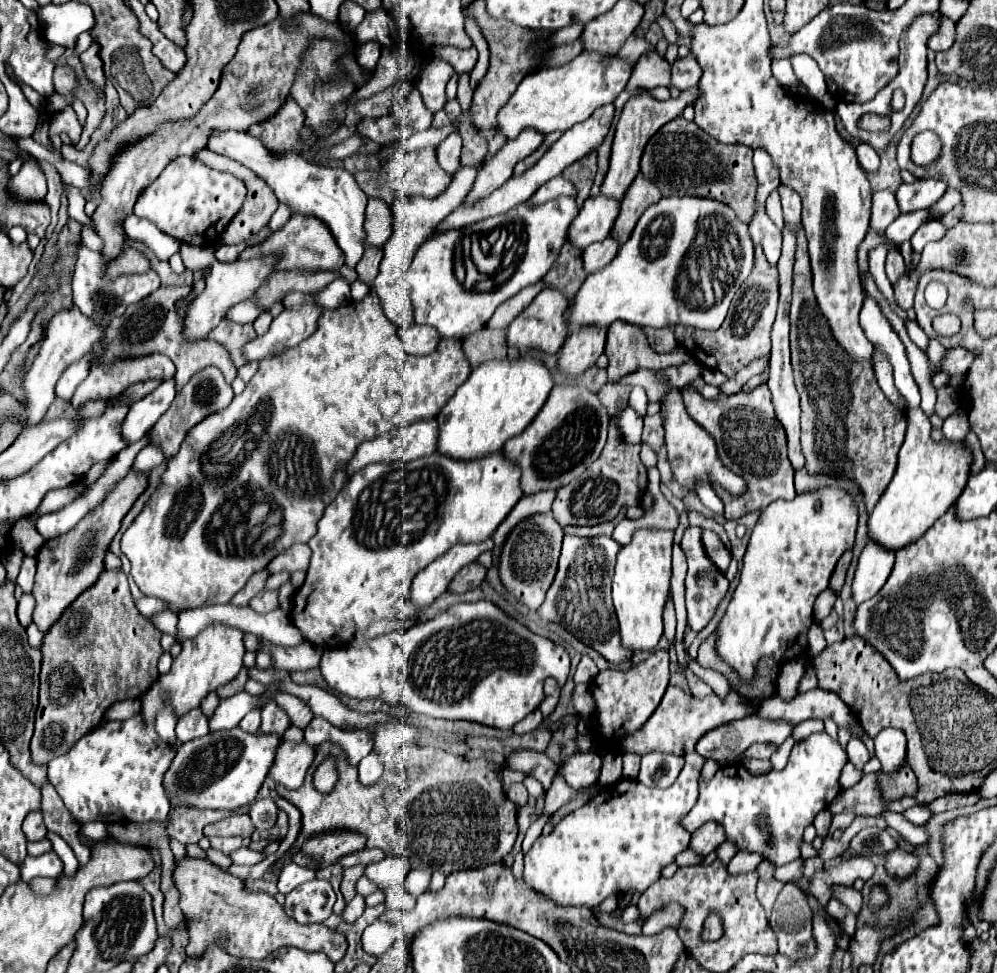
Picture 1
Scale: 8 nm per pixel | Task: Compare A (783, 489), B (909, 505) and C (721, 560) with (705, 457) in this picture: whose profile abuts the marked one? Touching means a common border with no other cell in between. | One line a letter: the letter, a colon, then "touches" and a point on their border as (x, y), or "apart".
A: touches (716, 453)
B: apart
C: apart

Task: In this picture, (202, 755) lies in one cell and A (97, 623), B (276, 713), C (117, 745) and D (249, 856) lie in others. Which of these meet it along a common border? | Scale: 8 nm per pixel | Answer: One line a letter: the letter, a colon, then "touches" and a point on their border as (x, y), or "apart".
A: apart
B: touches (270, 732)
C: touches (163, 781)
D: apart

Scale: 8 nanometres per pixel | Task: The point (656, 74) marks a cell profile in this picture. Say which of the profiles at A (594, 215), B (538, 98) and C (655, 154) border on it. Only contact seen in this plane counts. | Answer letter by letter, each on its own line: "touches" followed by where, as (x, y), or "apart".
A: apart
B: touches (629, 79)
C: apart

